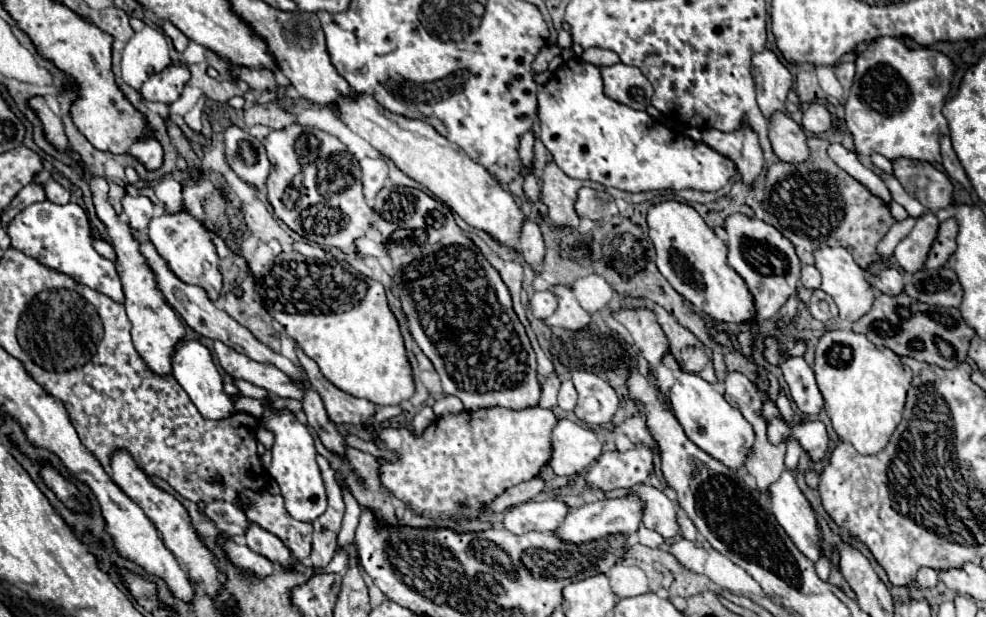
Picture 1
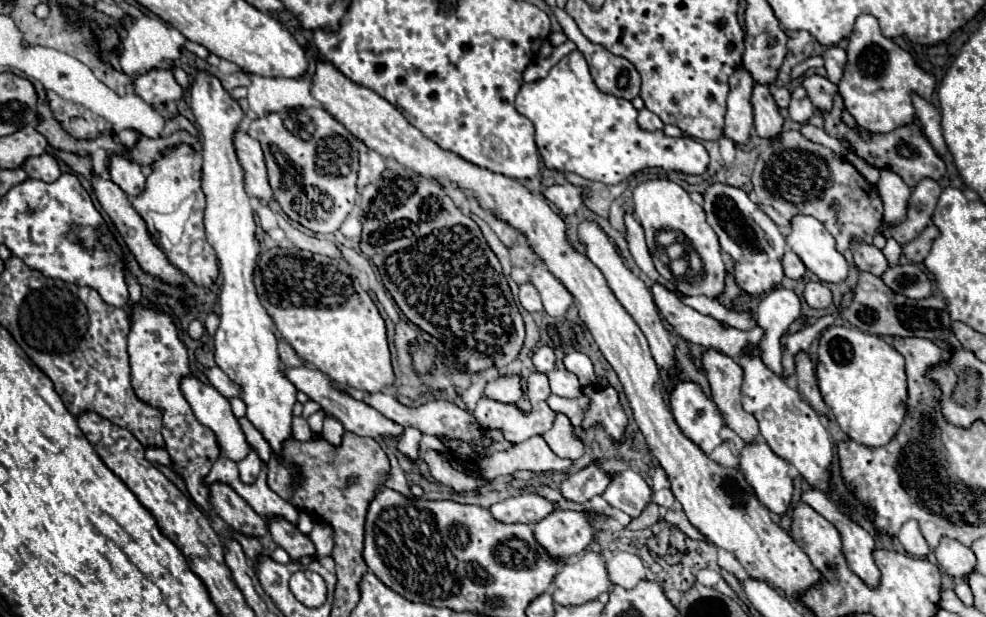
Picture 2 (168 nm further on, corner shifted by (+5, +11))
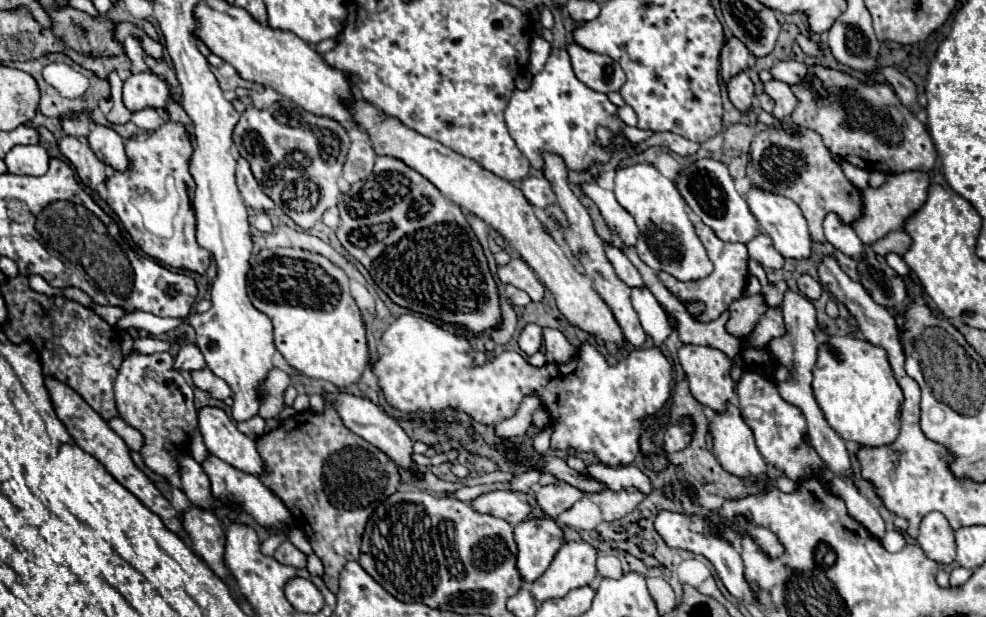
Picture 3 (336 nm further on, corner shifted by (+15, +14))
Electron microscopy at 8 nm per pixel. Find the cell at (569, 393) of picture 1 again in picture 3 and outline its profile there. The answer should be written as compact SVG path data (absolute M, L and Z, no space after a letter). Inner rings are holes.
M534 323L526 325L522 331L520 331L520 337L518 337L518 345L520 349L526 353L526 355L534 355L536 351L540 351L542 347L542 329Z

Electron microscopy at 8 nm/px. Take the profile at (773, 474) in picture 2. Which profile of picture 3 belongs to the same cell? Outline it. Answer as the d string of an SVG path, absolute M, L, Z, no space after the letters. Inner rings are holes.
M728 403L722 413L716 413L714 419L708 423L708 429L712 435L712 451L726 471L730 471L742 479L752 479L752 481L760 479L766 473L766 461L762 459L760 451L756 449L752 429L744 423L740 409L734 403Z

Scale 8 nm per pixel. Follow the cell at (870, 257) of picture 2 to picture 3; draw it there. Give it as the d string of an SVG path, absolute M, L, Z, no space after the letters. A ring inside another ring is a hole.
M828 213L824 217L824 235L826 239L842 253L846 253L852 259L862 259L864 257L864 243L858 239L854 229L840 221L836 213Z

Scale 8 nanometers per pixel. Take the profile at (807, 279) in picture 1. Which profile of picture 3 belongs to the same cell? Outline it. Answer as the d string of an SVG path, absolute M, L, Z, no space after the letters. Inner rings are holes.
M758 233L752 241L746 243L748 255L756 261L760 261L764 267L780 269L784 265L784 257L772 247L772 239L766 233Z

